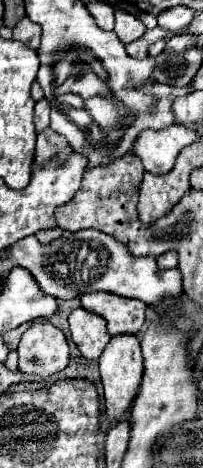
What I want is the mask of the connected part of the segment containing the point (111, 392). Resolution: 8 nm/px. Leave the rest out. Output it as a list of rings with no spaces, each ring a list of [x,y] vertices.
[[[120,334],[114,336],[106,350],[100,356],[100,374],[102,374],[102,382],[104,382],[104,396],[106,396],[106,412],[108,418],[120,418],[128,408],[132,398],[138,392],[138,386],[142,380],[142,348],[140,348],[140,340],[134,334]]]

